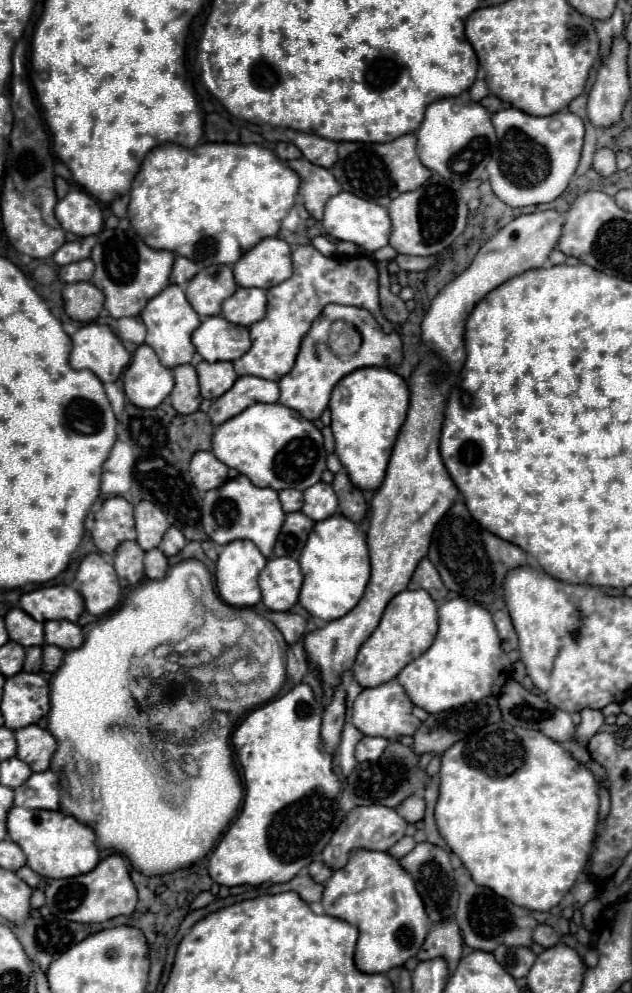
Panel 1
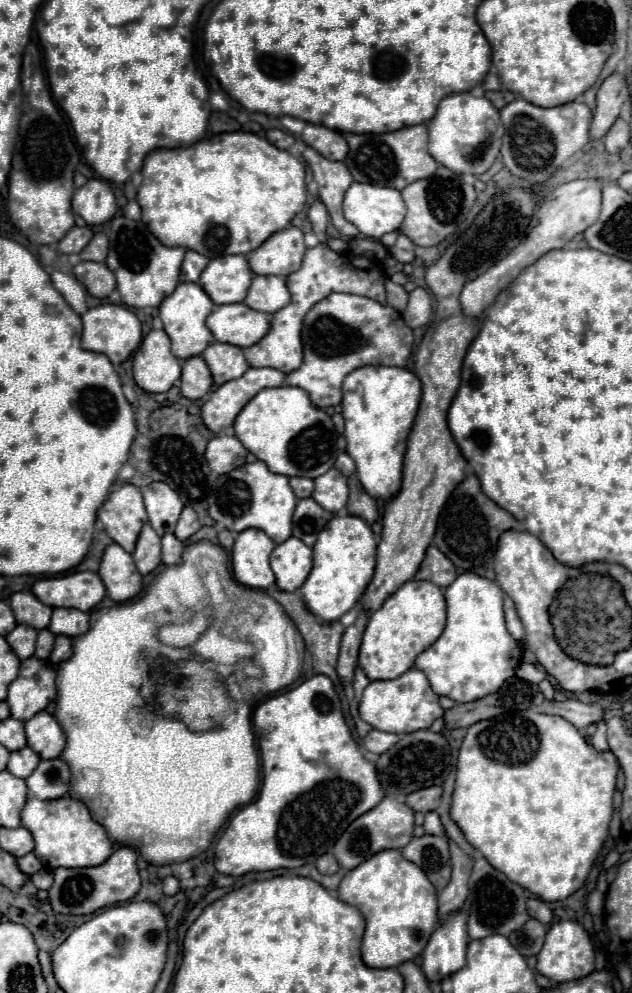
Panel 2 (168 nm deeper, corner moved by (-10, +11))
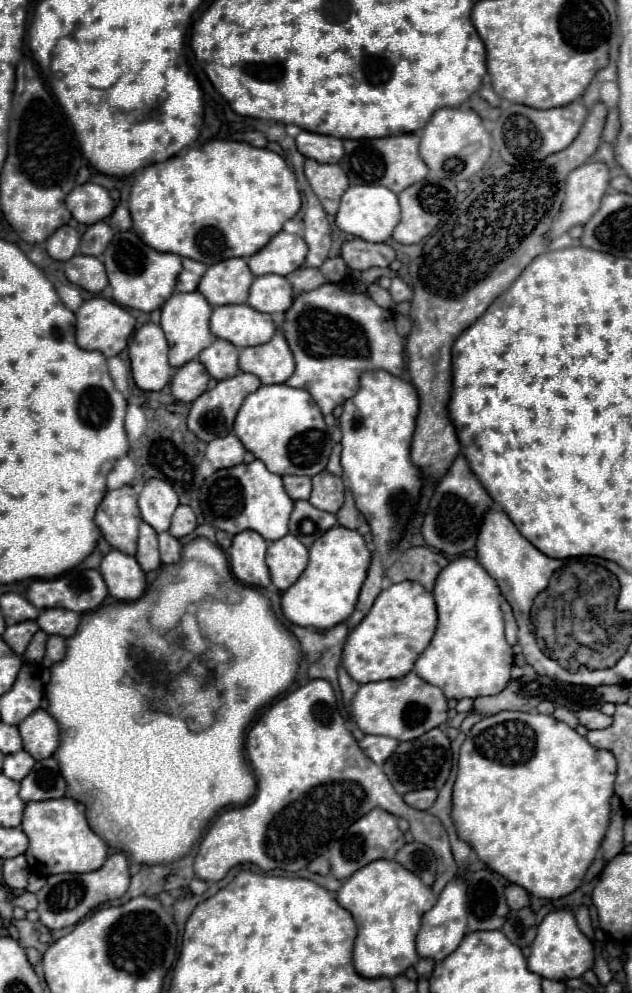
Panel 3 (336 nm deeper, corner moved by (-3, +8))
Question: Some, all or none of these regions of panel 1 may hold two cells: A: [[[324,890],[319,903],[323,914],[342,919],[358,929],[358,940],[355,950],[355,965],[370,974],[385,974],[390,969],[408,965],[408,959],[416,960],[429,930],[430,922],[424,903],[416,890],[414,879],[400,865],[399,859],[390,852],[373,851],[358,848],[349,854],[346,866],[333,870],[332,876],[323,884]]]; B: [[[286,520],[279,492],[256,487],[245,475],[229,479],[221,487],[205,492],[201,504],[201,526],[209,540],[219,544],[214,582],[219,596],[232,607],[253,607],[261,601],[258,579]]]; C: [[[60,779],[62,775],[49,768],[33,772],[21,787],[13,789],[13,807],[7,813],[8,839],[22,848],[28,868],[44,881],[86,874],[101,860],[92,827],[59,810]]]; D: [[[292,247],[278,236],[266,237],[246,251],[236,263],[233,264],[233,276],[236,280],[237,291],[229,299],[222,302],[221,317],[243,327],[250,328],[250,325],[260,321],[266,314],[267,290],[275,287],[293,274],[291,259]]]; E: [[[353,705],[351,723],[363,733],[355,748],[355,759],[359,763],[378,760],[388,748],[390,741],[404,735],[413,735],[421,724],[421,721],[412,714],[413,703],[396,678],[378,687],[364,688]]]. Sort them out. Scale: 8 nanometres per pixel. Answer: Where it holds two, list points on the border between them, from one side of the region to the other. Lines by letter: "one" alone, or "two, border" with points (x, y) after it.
A: one
B: two, border (220, 547), (232, 540), (248, 539), (267, 558)
C: two, border (13, 806), (21, 805), (28, 808), (58, 810)
D: two, border (237, 286), (258, 287), (266, 290)
E: two, border (363, 735), (384, 736), (389, 741)

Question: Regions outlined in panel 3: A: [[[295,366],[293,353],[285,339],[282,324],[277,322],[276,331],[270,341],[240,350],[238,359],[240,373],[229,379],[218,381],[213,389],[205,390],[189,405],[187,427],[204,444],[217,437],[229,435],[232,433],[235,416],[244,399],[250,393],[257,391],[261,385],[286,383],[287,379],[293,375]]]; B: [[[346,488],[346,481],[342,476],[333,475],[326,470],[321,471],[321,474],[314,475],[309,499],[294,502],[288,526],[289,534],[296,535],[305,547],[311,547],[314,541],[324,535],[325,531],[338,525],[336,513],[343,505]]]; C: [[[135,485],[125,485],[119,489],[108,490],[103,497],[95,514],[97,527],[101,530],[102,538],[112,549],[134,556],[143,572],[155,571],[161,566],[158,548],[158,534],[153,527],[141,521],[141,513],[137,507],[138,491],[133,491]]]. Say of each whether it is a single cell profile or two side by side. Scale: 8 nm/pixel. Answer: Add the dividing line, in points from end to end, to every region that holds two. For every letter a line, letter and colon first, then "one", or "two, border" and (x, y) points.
A: two, border (240, 371), (254, 374), (262, 384)
B: two, border (307, 500), (317, 508), (335, 514)
C: two, border (141, 521), (137, 527), (134, 555)

